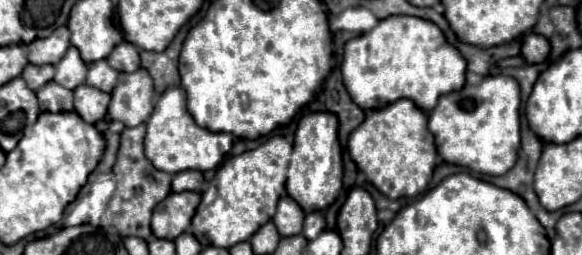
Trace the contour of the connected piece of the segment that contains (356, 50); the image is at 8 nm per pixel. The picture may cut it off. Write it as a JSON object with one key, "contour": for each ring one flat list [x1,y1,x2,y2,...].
{"contour":[[390,16,378,26,344,46,344,86,362,110,376,110,400,98,410,98,420,110,430,112,442,94,460,90,466,82,466,60,446,44,434,22,416,16]]}

